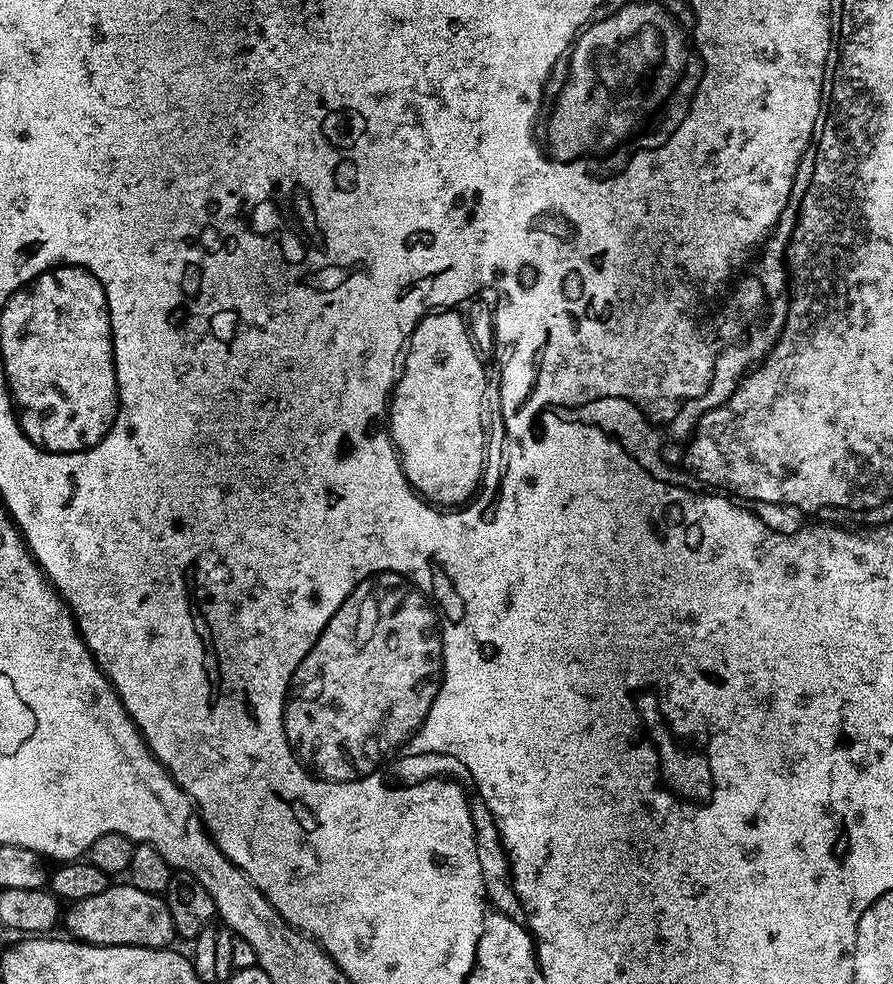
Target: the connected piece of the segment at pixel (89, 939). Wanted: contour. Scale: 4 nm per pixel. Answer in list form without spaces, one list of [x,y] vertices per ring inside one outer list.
[[[130,882],[113,883],[102,894],[94,894],[94,898],[77,900],[67,909],[63,917],[63,927],[68,927],[67,935],[86,944],[125,944],[135,948],[168,948],[171,940],[177,939],[176,927],[170,918],[167,899],[161,898],[155,892],[143,892]]]

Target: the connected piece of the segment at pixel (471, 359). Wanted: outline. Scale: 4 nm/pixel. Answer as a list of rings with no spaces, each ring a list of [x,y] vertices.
[[[432,316],[432,320],[424,320],[420,324],[420,332],[416,332],[416,340],[412,340],[412,356],[398,372],[396,387],[392,389],[390,397],[390,411],[388,414],[388,431],[392,437],[392,442],[396,446],[396,451],[400,458],[400,465],[404,467],[404,473],[413,488],[433,506],[456,506],[452,504],[469,503],[472,497],[472,484],[476,484],[476,476],[480,476],[480,456],[482,455],[482,438],[484,435],[480,432],[480,399],[489,398],[488,376],[486,365],[478,362],[478,357],[474,355],[472,344],[468,344],[469,336],[464,336],[464,324],[456,320],[456,316]]]

